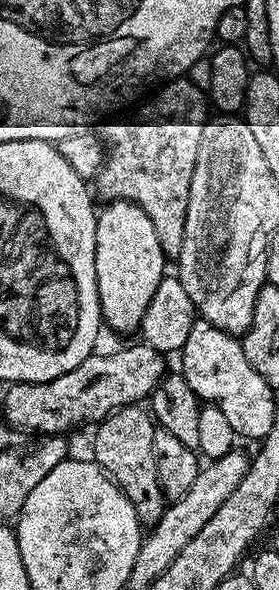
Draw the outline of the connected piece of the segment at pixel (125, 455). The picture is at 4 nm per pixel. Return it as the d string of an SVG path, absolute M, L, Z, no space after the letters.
M124 405L98 422L93 460L119 486L137 511L140 522L150 527L161 519L165 508L163 488L157 479L153 459L153 435L156 424L148 410L139 405Z

